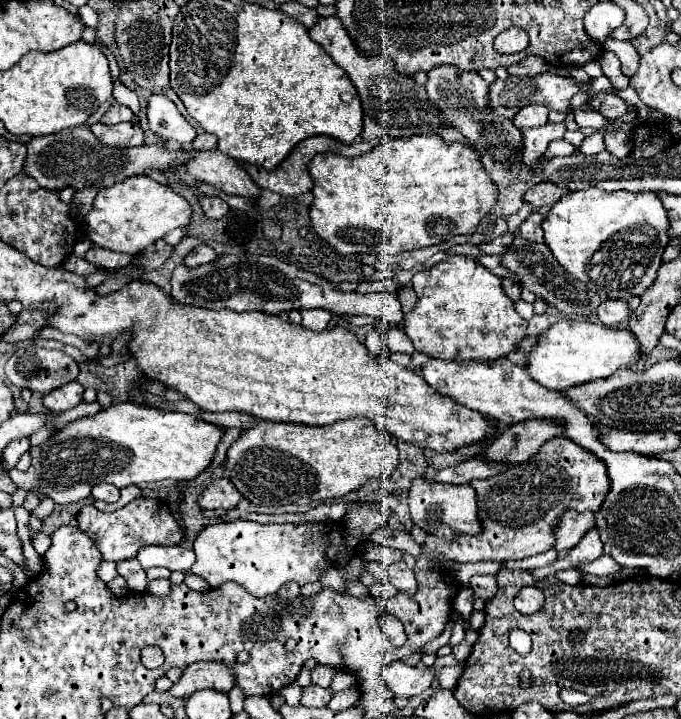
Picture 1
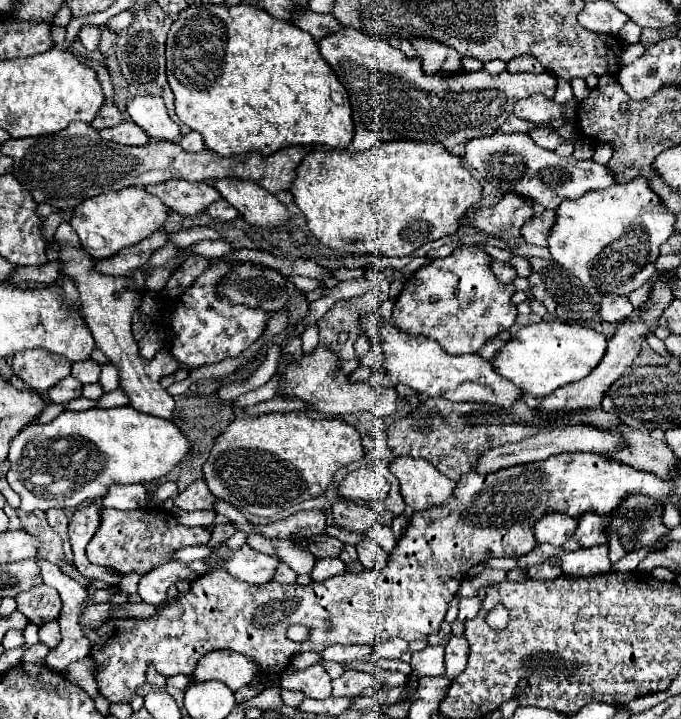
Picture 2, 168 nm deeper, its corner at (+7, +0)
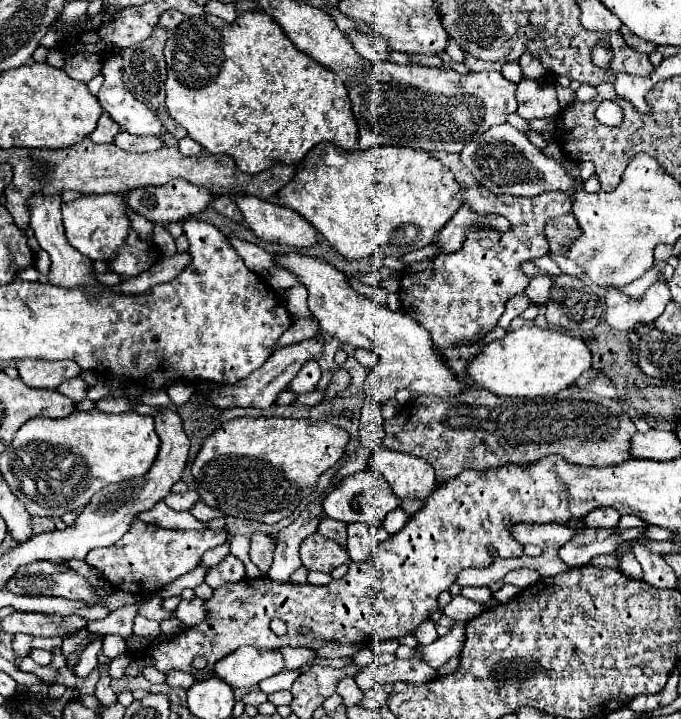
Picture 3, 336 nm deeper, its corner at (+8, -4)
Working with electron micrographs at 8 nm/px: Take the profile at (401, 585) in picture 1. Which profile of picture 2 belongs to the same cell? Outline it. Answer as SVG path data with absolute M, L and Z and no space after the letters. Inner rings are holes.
M364 537L356 545L356 551L358 551L358 561L364 563L368 569L382 569L382 567L386 567L388 553L376 541L372 541L370 537Z

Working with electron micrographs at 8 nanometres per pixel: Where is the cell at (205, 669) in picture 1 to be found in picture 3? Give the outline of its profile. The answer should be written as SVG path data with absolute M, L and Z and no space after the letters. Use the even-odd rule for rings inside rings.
M241 647L217 661L213 675L221 677L231 689L251 689L279 671L283 671L281 651Z

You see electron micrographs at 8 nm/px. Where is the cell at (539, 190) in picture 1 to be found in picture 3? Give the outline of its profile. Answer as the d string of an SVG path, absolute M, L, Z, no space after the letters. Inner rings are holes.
M463 205L453 215L453 219L445 225L445 229L441 229L441 237L437 239L437 245L443 249L443 253L455 253L465 243L467 233L479 229L507 233L511 231L511 221L501 215L483 215L473 211L469 205Z

